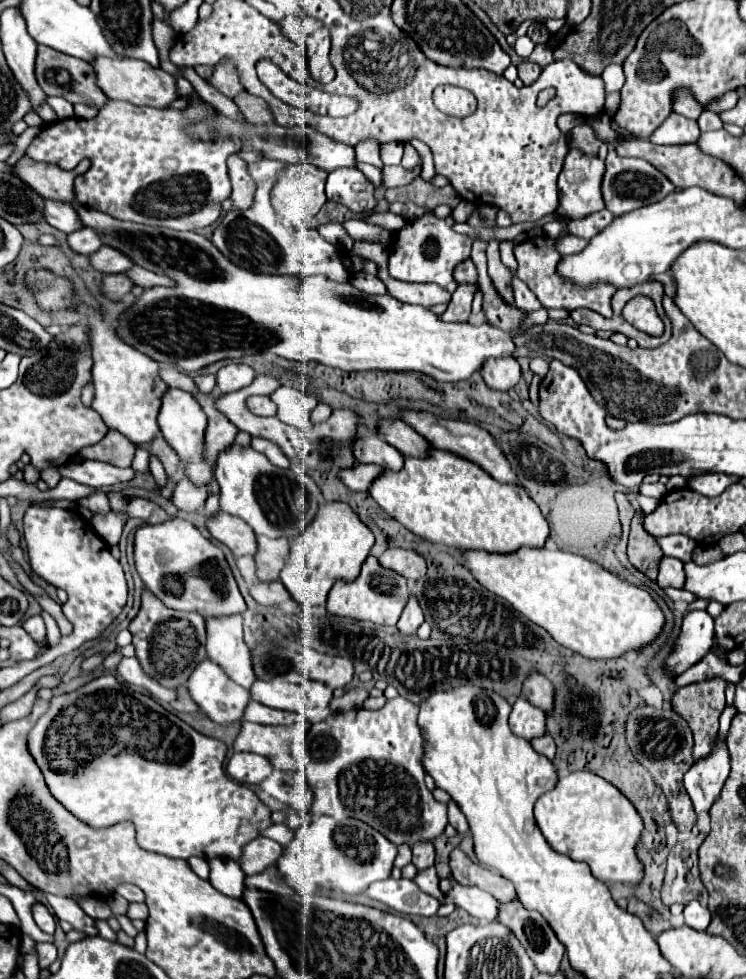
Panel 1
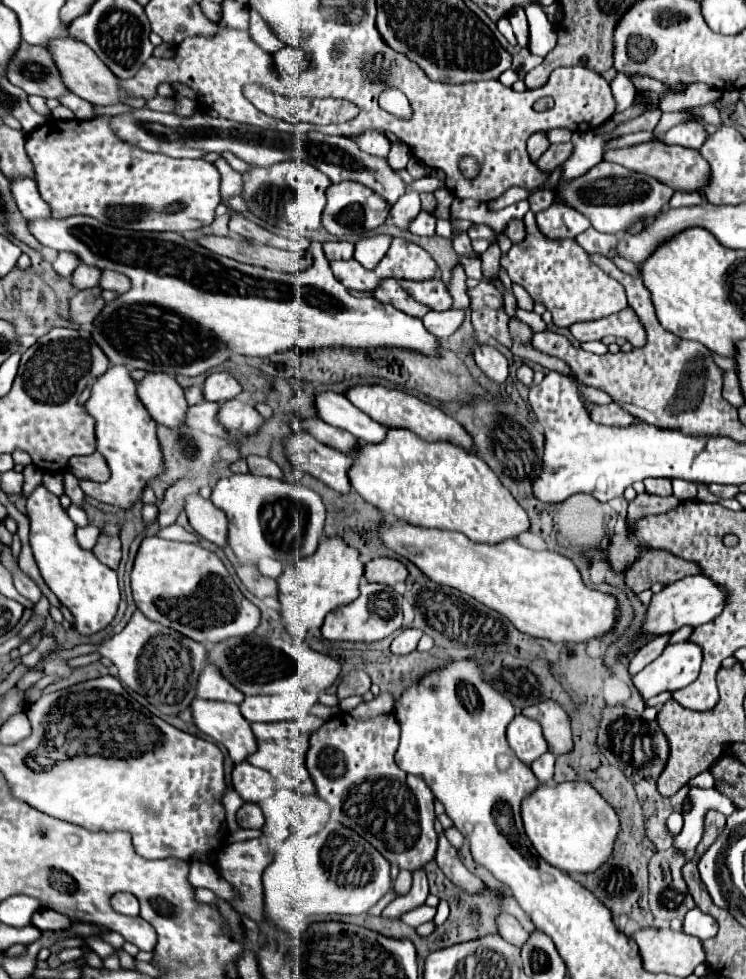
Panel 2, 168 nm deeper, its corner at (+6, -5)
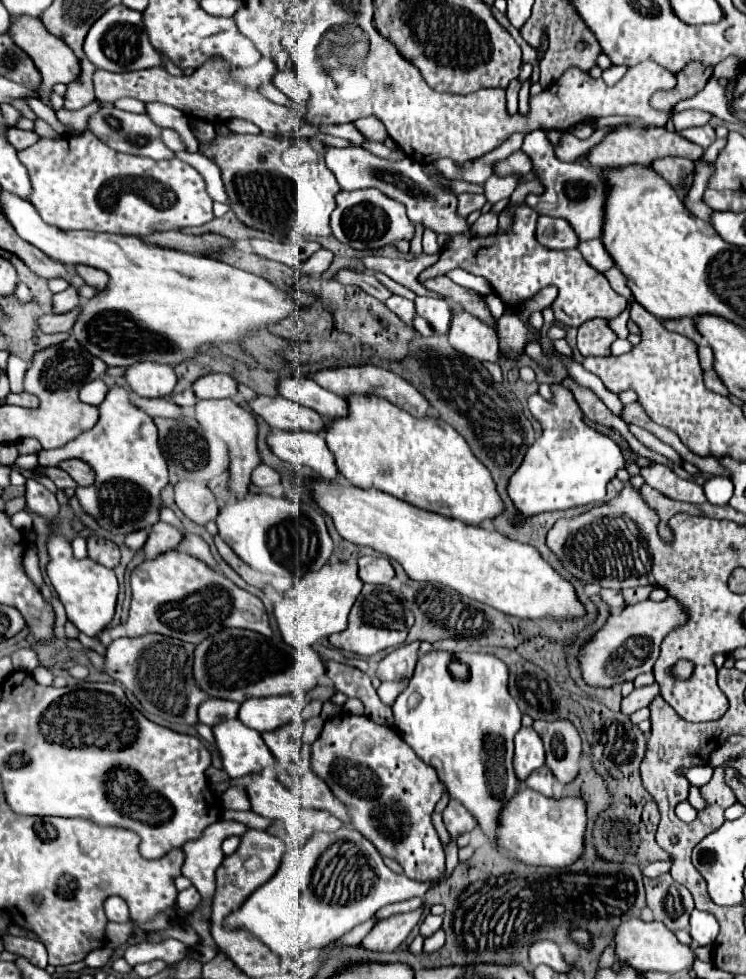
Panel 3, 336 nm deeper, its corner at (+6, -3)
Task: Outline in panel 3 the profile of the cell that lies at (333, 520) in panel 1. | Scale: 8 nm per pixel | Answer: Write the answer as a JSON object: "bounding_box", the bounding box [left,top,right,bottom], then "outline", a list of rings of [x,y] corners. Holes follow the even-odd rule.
{"bounding_box":[274,562,362,646],"outline":[[[328,562],[318,574],[306,574],[300,578],[294,588],[284,592],[284,598],[274,606],[274,616],[282,638],[294,646],[314,646],[326,640],[330,634],[342,632],[348,628],[348,614],[362,590],[356,564]]]}

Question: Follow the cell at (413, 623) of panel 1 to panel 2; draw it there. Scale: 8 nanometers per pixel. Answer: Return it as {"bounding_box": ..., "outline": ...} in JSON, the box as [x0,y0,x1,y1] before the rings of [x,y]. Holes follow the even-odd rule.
{"bounding_box":[390,628,422,654],"outline":[[[402,628],[398,632],[398,636],[392,640],[390,650],[394,654],[408,654],[408,652],[416,650],[416,644],[418,644],[420,636],[422,636],[422,632],[418,628]]]}

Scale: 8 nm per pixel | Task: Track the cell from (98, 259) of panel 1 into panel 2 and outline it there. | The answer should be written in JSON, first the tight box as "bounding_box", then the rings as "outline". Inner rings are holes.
{"bounding_box":[72,264,102,290],"outline":[[[80,264],[74,274],[72,274],[72,284],[74,288],[82,290],[82,288],[92,288],[100,282],[100,276],[102,276],[102,270],[96,268],[96,266],[88,266],[88,264]]]}

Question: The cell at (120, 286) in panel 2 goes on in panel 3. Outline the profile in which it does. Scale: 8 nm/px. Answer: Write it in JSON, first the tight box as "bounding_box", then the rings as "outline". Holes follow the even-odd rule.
{"bounding_box":[76,264,108,290],"outline":[[[78,264],[78,266],[76,266],[76,272],[78,272],[78,276],[80,276],[88,286],[94,286],[94,288],[98,288],[98,290],[102,290],[102,288],[108,284],[108,274],[102,272],[102,270],[98,270],[98,268],[90,268],[90,266]]]}

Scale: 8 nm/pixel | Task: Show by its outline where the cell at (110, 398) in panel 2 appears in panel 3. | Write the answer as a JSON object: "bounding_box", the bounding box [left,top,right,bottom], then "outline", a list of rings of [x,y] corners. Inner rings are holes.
{"bounding_box":[42,386,168,534],"outline":[[[114,386],[110,388],[106,400],[98,406],[100,420],[94,428],[82,432],[70,444],[54,450],[42,450],[42,464],[56,464],[60,460],[78,458],[86,462],[96,478],[88,488],[78,488],[76,498],[86,514],[90,514],[96,524],[112,534],[130,534],[136,530],[146,530],[160,520],[162,498],[160,492],[168,484],[168,466],[158,446],[158,430],[150,416],[146,416],[140,408],[130,404],[130,392],[126,388]]]}

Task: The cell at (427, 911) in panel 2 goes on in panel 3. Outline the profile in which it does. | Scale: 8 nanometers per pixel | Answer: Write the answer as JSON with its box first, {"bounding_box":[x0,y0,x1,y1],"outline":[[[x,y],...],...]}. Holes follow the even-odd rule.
{"bounding_box":[420,914,442,938],"outline":[[[428,914],[428,916],[426,916],[426,920],[424,920],[424,922],[422,922],[422,926],[420,926],[420,934],[422,934],[424,938],[428,938],[428,936],[432,936],[434,932],[438,932],[438,930],[440,930],[440,926],[442,926],[442,916]]]}

